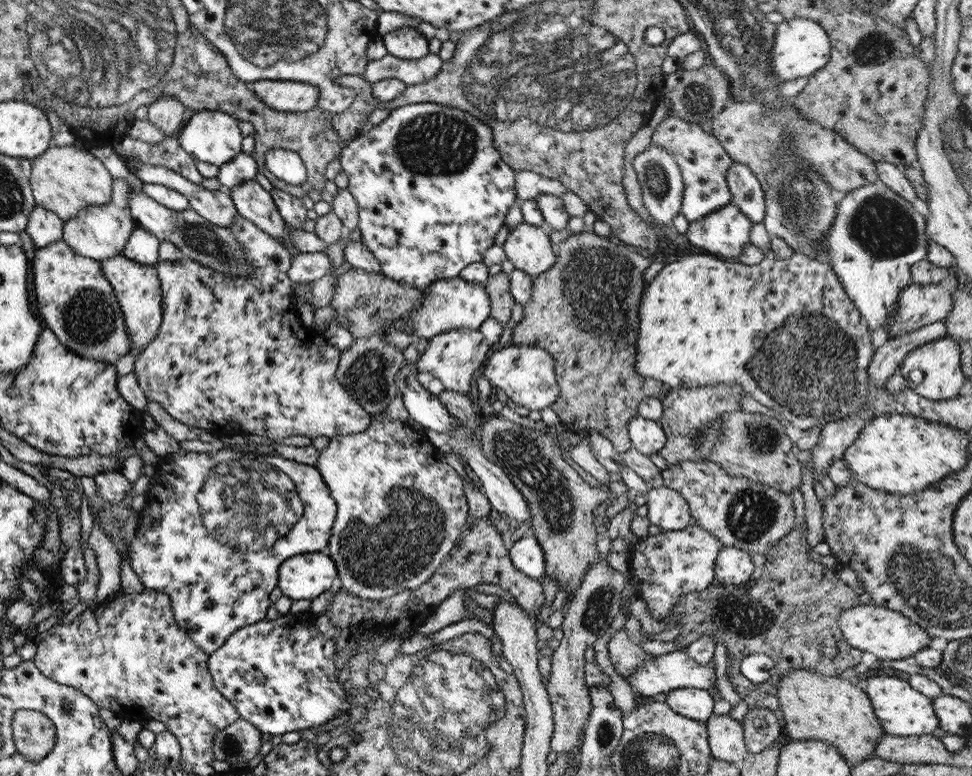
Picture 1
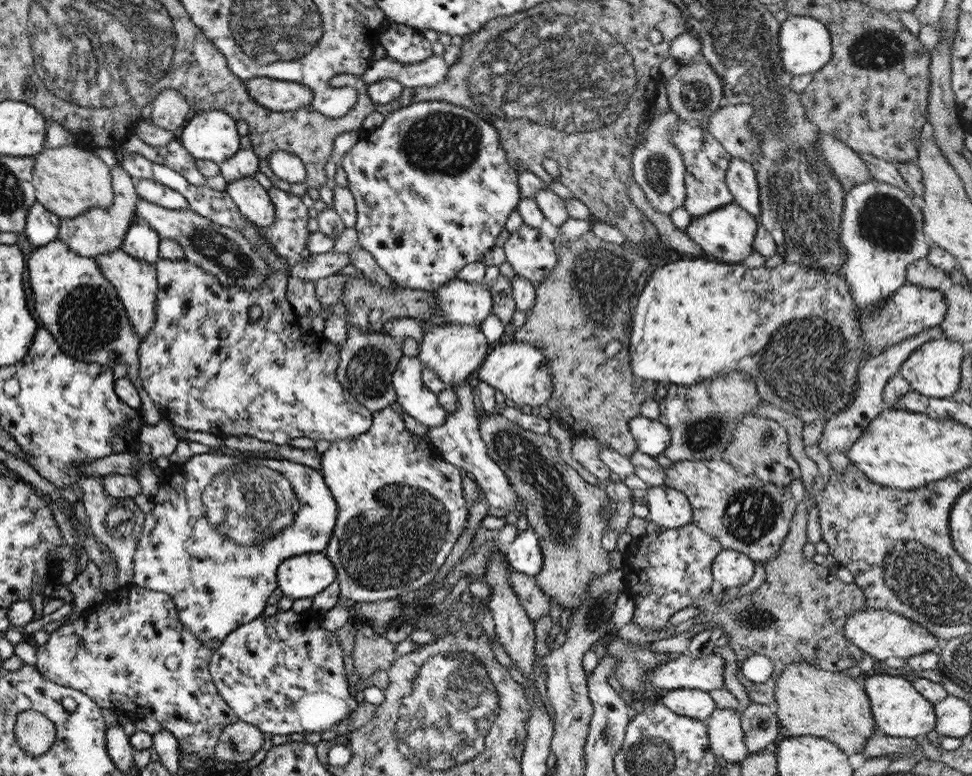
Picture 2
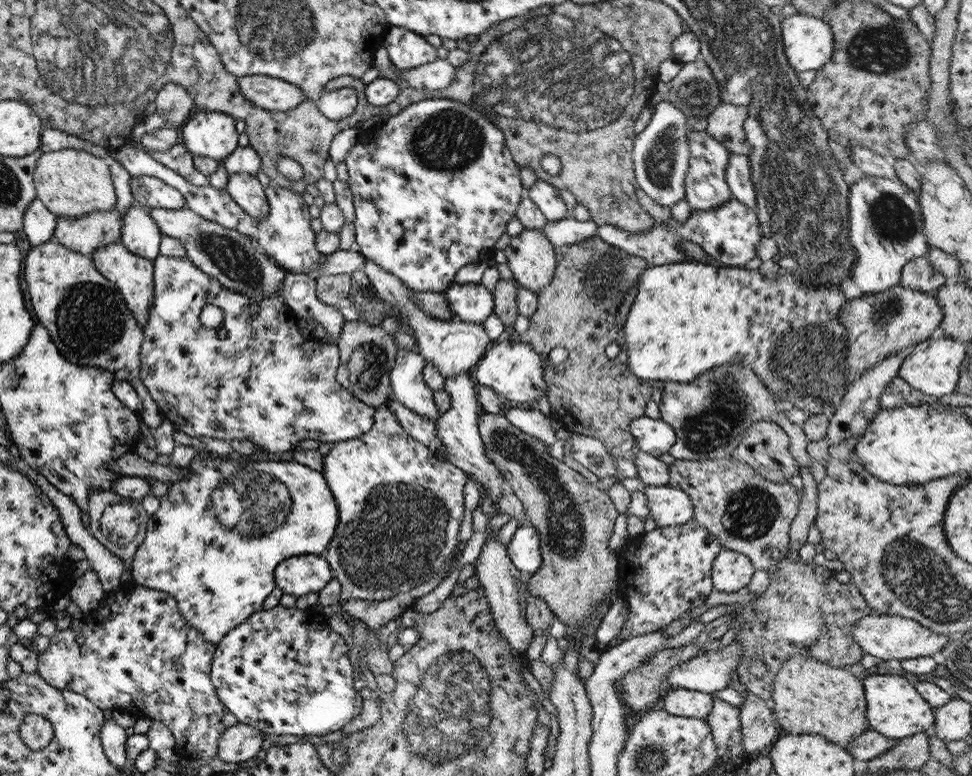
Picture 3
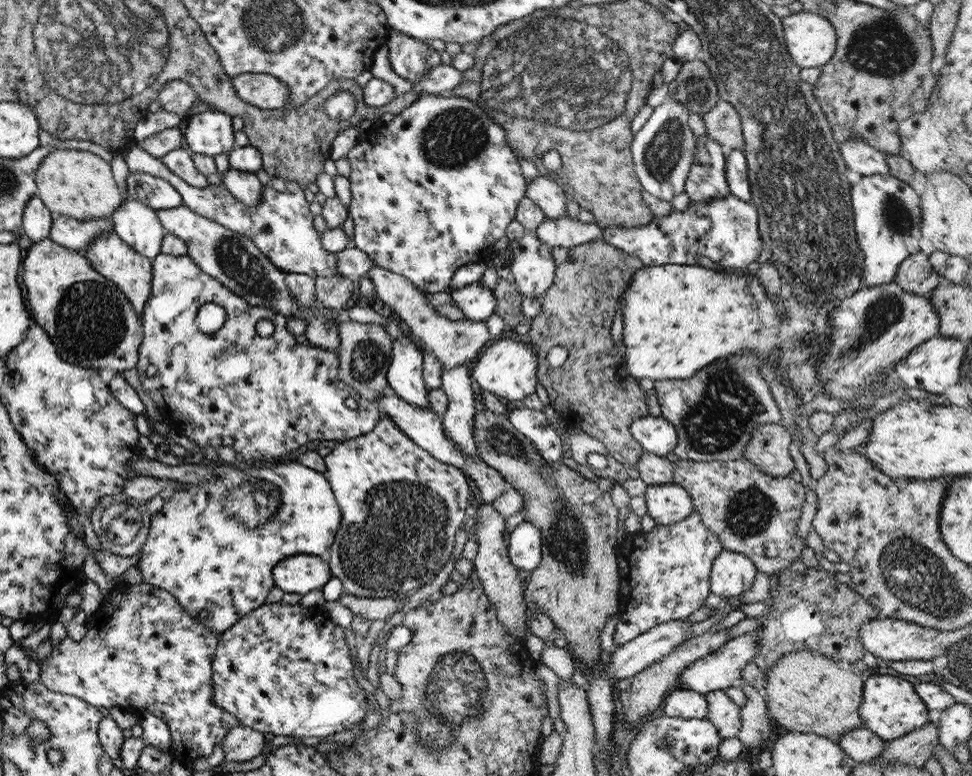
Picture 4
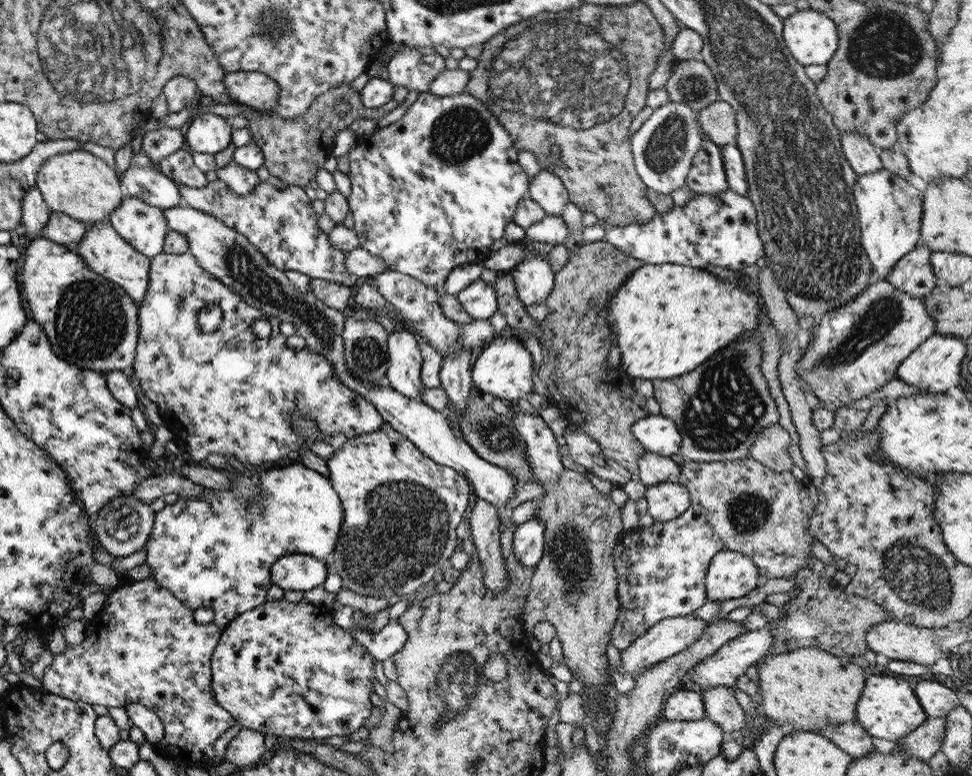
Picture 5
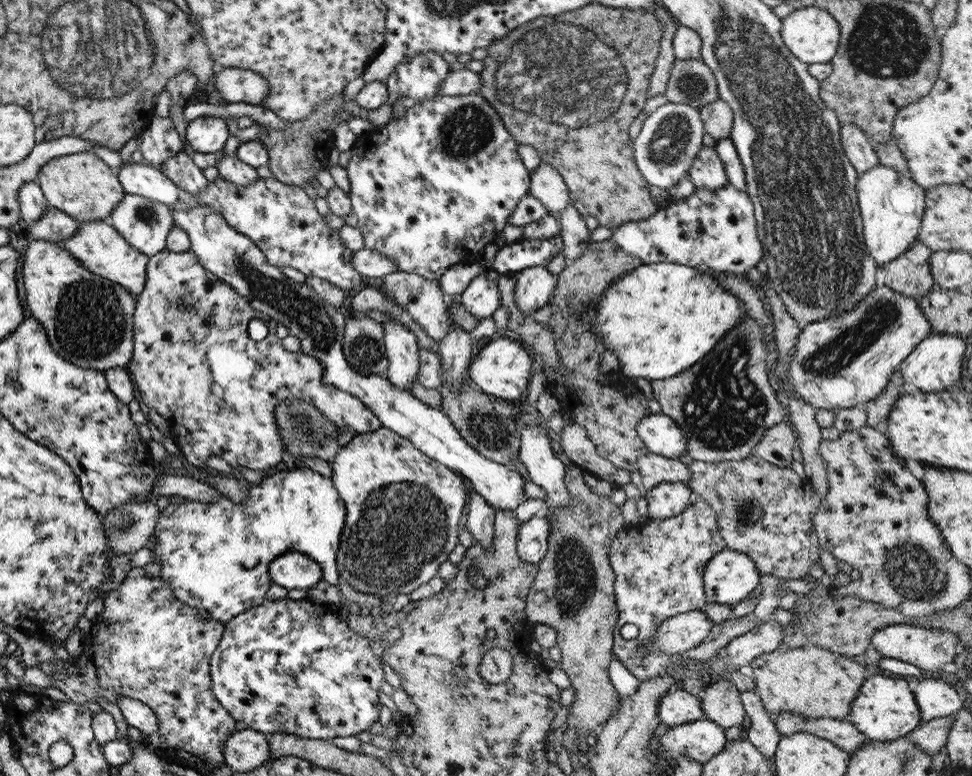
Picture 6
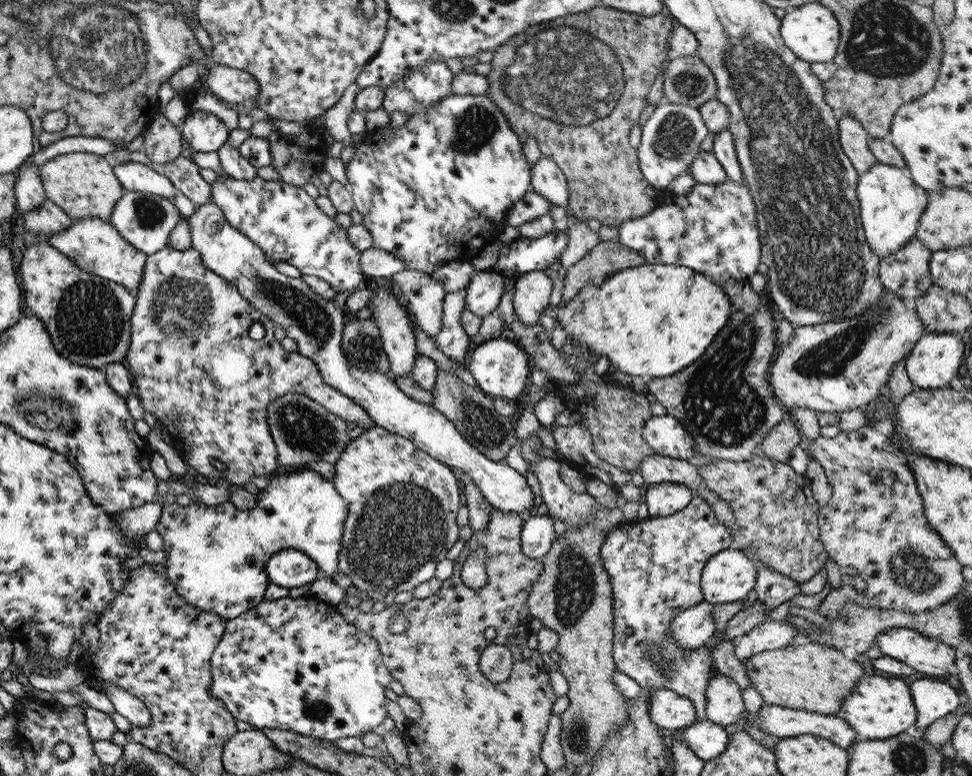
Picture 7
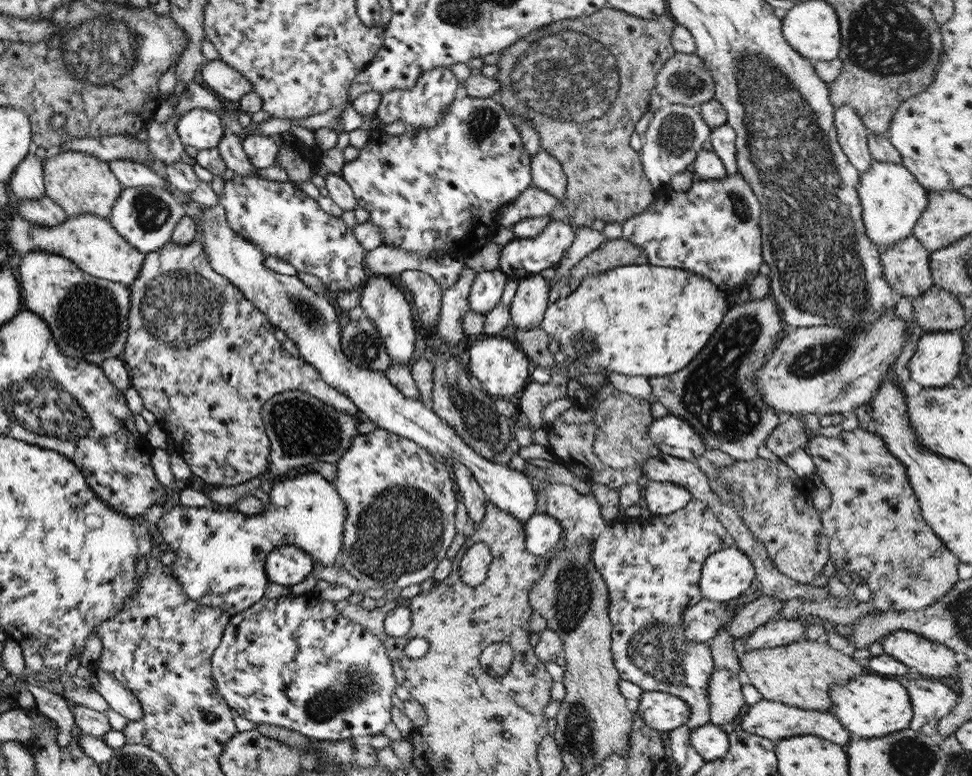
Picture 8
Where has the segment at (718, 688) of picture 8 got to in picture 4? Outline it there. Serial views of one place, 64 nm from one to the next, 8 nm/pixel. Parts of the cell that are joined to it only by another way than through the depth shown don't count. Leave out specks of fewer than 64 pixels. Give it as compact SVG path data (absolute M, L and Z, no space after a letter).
M722 690L706 692L704 697L707 701L705 718L714 724L720 740L735 737L741 726L740 708Z

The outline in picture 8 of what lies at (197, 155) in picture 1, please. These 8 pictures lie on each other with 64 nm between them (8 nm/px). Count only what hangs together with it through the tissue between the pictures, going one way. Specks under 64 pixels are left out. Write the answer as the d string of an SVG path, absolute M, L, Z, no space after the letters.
M191 109L175 121L179 140L196 151L216 147L225 128L214 112L205 109Z

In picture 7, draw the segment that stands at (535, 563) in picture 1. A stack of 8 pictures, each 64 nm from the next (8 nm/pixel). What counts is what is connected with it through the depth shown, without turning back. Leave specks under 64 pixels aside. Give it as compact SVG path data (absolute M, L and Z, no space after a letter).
M532 513L518 527L520 531L520 551L532 559L541 557L551 549L555 540L553 521L547 515Z

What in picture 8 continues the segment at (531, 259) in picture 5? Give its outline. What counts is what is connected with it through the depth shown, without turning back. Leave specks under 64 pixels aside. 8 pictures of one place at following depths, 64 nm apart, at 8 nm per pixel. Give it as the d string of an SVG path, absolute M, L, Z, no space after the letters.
M537 273L517 280L508 310L514 329L525 331L539 327L549 304L549 290L550 284Z

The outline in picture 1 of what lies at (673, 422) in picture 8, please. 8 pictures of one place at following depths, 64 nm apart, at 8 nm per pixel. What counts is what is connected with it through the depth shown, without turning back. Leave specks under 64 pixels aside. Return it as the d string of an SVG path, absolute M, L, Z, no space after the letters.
M637 416L627 422L626 429L632 448L641 454L655 454L665 446L666 432L657 421Z

